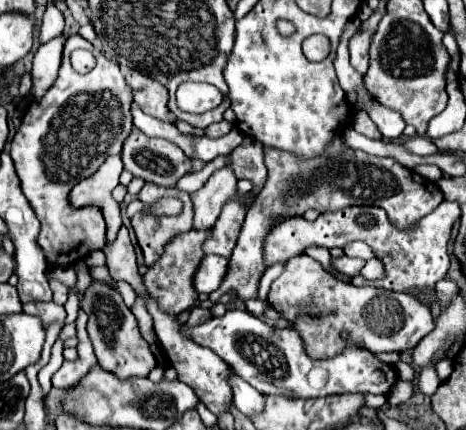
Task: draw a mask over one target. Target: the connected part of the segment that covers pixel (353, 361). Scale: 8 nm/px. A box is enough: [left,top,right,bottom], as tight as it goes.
[181,309,399,399]

